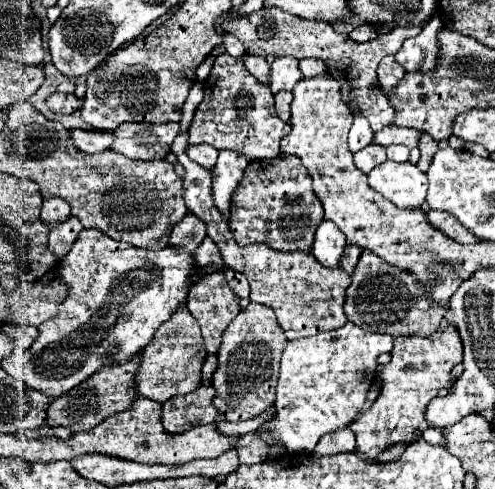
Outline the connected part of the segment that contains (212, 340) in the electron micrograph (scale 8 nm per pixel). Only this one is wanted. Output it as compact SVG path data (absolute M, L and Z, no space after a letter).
M219 271L203 277L189 289L187 309L199 321L209 353L219 351L223 329L241 311L239 297L229 289L227 279Z

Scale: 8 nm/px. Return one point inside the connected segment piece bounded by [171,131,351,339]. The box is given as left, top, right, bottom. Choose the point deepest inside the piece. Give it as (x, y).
(307, 298)

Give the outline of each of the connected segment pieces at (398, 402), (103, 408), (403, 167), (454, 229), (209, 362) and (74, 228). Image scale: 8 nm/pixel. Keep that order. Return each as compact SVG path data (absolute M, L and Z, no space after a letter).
M447 325L437 339L397 337L391 351L391 361L377 369L383 387L369 411L361 413L351 427L357 435L357 449L375 459L391 443L413 443L421 437L419 423L425 419L427 405L437 397L439 389L453 383L451 369L463 361L463 345L457 329Z
M135 355L123 365L107 365L95 371L87 381L73 387L69 393L55 397L47 409L47 427L69 427L71 431L89 431L103 423L107 417L131 409L133 401L139 397L135 389L135 373L141 365L141 357Z
M385 161L369 173L369 185L401 207L419 207L427 195L427 175L413 163Z
M429 211L429 221L431 225L435 225L437 229L441 229L445 235L449 235L451 239L459 241L459 243L477 243L479 239L469 231L465 229L451 213L445 213L445 211Z
M209 355L205 359L205 365L203 365L203 383L205 385L211 385L211 379L213 379L215 369L217 369L217 355Z
M69 217L67 221L53 227L49 231L49 251L53 251L57 255L57 259L67 255L69 249L73 247L73 243L77 241L81 229L83 229L83 225L77 221L77 217Z

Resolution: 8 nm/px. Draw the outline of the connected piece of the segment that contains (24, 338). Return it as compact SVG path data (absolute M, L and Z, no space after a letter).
M1 325L3 333L15 339L19 349L29 349L29 345L37 339L37 327L23 327L23 325Z

